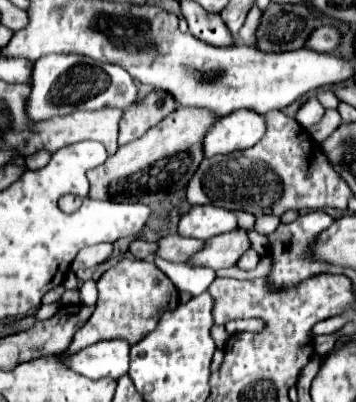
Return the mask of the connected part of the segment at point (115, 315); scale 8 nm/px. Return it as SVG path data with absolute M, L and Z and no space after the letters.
M120 260L116 266L112 266L100 276L96 286L96 310L86 322L86 326L74 336L74 342L70 344L68 352L78 352L80 348L112 338L126 338L130 344L140 342L150 330L154 330L164 310L174 310L178 306L178 292L174 284L152 262L144 260Z

